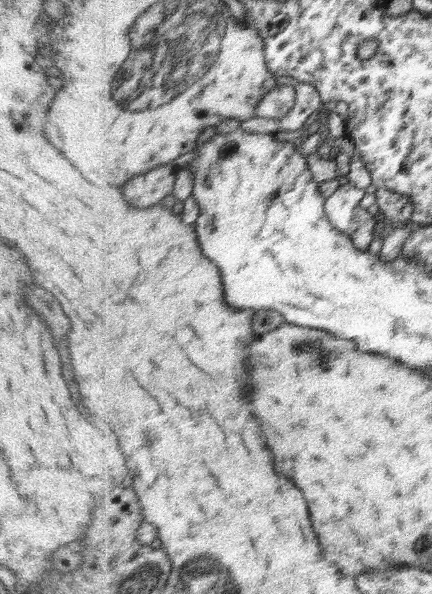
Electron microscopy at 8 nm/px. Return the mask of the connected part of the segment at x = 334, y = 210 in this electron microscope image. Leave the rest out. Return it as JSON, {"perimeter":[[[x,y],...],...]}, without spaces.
{"perimeter":[[[353,183],[341,185],[326,200],[326,211],[335,228],[347,233],[357,248],[368,250],[376,237],[375,227],[382,218],[361,207],[365,194],[366,189],[357,188]]]}

